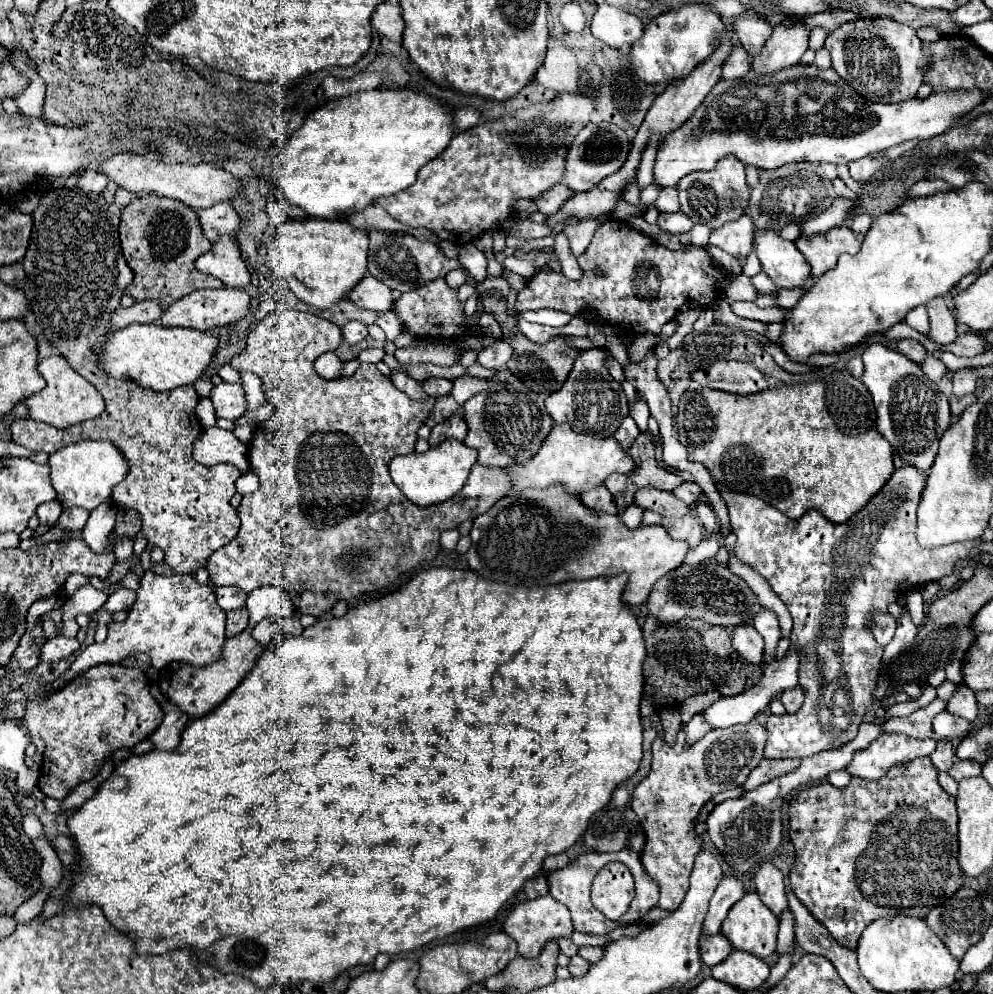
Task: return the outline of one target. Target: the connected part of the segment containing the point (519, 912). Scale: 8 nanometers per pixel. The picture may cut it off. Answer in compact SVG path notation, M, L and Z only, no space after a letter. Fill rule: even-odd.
M549 894L535 898L535 900L527 900L521 902L517 908L513 908L513 912L507 916L503 930L515 938L517 946L519 946L519 954L525 958L537 958L539 952L543 950L545 942L549 940L557 940L563 936L571 936L573 934L573 922L571 922L571 914L567 912L567 906L559 904L557 900L553 900Z

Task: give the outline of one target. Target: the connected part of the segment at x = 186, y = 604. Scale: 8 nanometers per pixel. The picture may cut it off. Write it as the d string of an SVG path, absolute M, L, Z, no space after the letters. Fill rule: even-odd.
M147 570L139 582L137 600L127 610L125 622L111 622L107 626L107 640L103 644L87 646L79 658L67 670L67 680L85 672L91 666L103 662L121 662L129 654L145 652L151 658L153 668L161 670L169 662L189 662L195 666L207 666L221 658L225 644L225 612L215 602L211 584L199 584L193 576L171 574L159 576Z

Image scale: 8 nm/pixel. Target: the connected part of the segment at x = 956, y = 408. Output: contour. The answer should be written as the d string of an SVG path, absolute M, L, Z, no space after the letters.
M967 394L967 396L963 396L963 398L957 398L957 396L949 396L949 404L951 404L951 412L953 412L953 416L959 416L969 404L973 404L977 400L977 394Z

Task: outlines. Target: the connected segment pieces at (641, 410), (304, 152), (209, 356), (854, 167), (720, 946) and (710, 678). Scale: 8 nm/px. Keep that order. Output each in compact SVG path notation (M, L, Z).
M639 396L635 398L635 402L629 406L629 414L637 420L637 426L641 428L641 432L649 430L647 428L647 420L649 420L651 414L649 414L649 406L647 406L647 402L643 398L639 398Z
M367 90L341 100L329 100L313 110L303 126L291 134L285 148L271 162L271 180L277 182L289 206L301 208L309 218L341 218L363 210L381 196L409 188L421 166L433 160L453 138L453 116L437 100L413 90Z
M131 324L123 330L113 330L111 336L107 336L103 370L117 378L131 378L143 388L165 392L165 390L175 390L179 386L195 384L207 372L217 350L219 350L219 336L211 332L201 332L193 328L163 328L157 324Z
M861 158L861 160L855 160L849 164L851 176L855 180L867 180L879 168L881 168L881 160L871 160L871 158Z
M701 934L699 938L699 952L701 952L701 960L707 966L715 966L721 960L727 958L727 954L731 952L731 942L723 936L723 934Z
M647 616L643 624L643 636L645 636L645 646L647 646L647 660L643 664L643 676L645 676L645 692L655 692L655 704L657 706L677 706L689 696L695 696L699 692L715 690L721 696L735 696L743 692L745 688L745 666L739 658L739 654L733 650L731 644L731 628L723 626L713 626L705 620L691 620L685 618L681 622L663 626L655 616Z

